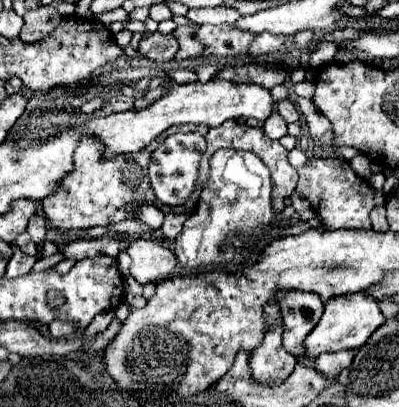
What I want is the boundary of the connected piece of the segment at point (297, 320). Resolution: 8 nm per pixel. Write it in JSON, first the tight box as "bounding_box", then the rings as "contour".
{"bounding_box":[277,290,323,356],"contour":[[[297,290],[279,292],[277,304],[283,316],[283,348],[293,356],[301,356],[303,340],[317,326],[323,304],[317,294]]]}

